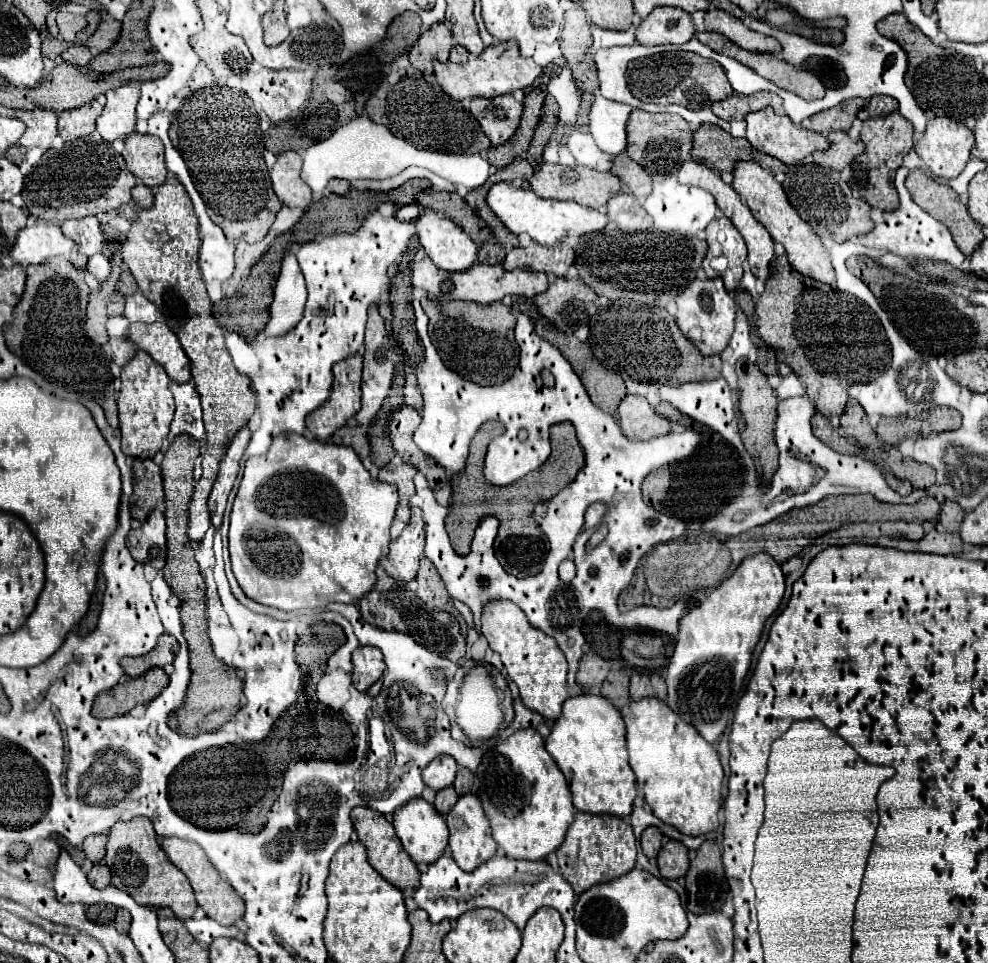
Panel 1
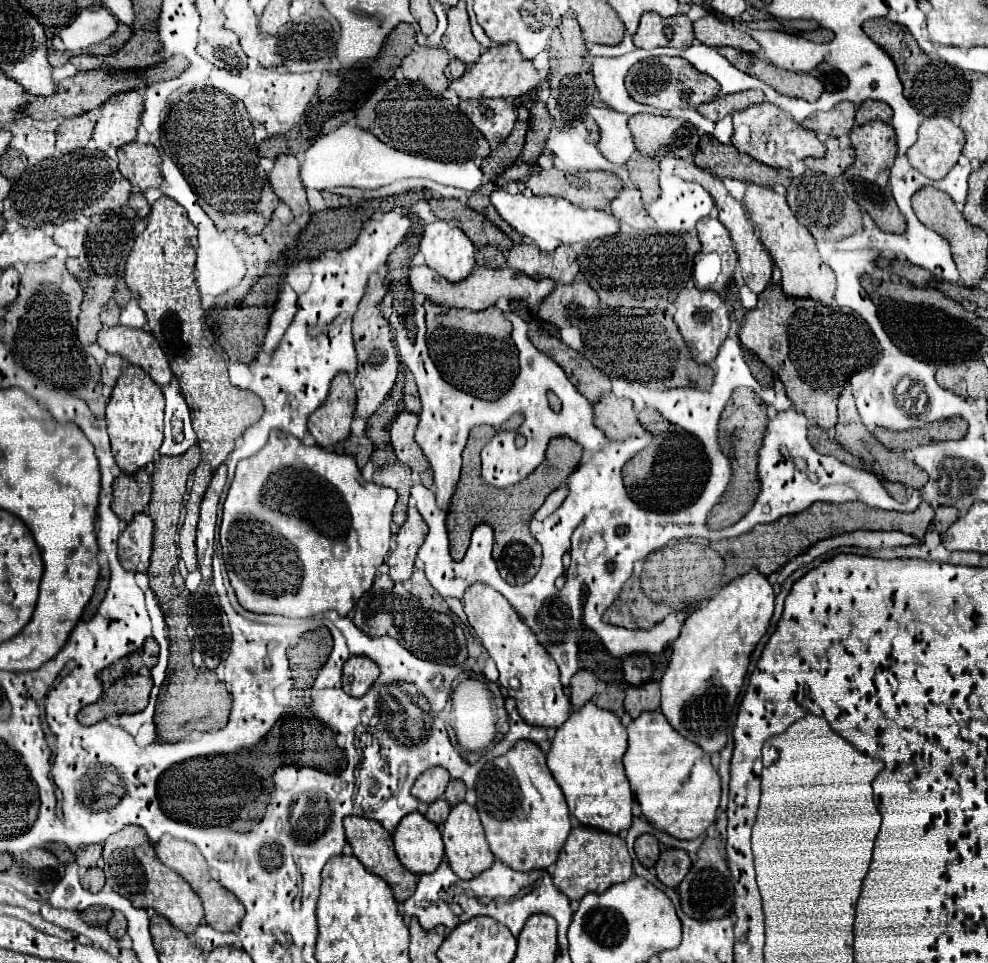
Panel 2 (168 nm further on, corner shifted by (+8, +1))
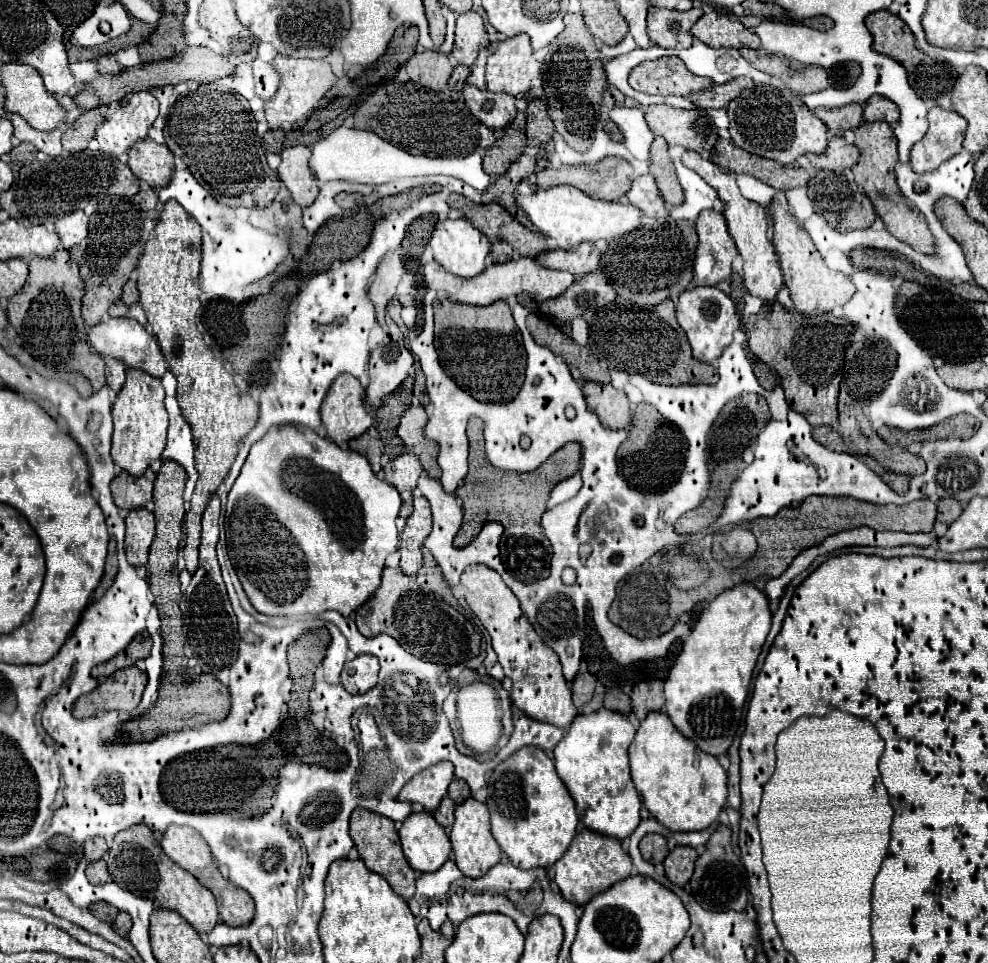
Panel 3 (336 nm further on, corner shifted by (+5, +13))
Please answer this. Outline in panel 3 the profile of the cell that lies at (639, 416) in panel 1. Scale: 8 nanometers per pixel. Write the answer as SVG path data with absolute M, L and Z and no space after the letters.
M586 382L584 388L584 398L588 410L592 410L600 422L612 430L624 430L632 422L630 414L630 404L628 398L622 390L616 390L610 384L596 384L596 382Z

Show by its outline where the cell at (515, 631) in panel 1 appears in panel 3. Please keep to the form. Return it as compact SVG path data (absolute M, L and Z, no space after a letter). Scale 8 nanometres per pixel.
M484 564L468 566L468 570L462 574L462 584L466 588L466 602L470 610L488 630L492 648L498 654L498 662L502 664L506 678L512 680L512 704L534 720L552 724L556 728L568 728L570 722L574 722L578 716L578 710L572 704L572 692L562 676L560 660L556 658L554 650L544 646L540 636L526 622L514 592L492 568Z

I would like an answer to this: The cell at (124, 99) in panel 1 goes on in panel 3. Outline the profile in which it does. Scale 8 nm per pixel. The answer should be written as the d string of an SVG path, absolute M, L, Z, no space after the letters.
M152 92L128 94L110 118L98 126L96 140L100 150L112 156L124 154L134 142L146 138L150 126L158 118L158 100Z

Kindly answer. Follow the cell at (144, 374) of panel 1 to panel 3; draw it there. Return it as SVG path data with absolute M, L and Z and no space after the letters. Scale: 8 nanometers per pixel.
M126 370L126 382L120 390L114 406L114 434L112 434L112 460L132 476L144 474L152 460L160 460L166 448L168 414L164 408L164 388L160 378L154 378L140 370Z

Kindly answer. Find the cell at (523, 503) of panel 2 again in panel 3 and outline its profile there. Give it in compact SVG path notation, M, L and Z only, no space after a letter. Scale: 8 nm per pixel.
M470 418L468 420L468 440L470 440L470 472L464 478L464 484L456 490L456 496L462 500L464 508L464 524L460 532L454 538L456 548L468 546L472 538L476 538L478 530L486 522L500 522L504 526L502 536L502 554L504 554L504 566L512 578L520 582L538 582L550 574L550 558L552 558L552 546L546 542L546 536L540 526L540 518L546 512L546 502L550 498L552 488L570 478L580 470L580 446L576 442L570 442L562 446L556 454L548 458L538 470L518 474L518 472L502 472L494 468L484 452L484 436L482 436L482 420Z

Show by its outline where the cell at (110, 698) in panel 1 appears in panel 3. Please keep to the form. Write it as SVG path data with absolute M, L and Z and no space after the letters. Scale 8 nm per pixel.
M136 666L122 668L108 676L94 692L80 696L72 706L74 718L88 718L100 710L132 712L140 704L148 678Z

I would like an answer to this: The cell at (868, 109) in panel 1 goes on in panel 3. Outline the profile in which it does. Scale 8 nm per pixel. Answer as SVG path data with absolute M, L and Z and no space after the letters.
M872 96L866 106L864 106L864 120L866 122L888 122L888 124L894 124L900 120L900 114L898 114L898 106L886 98L880 98L880 96Z

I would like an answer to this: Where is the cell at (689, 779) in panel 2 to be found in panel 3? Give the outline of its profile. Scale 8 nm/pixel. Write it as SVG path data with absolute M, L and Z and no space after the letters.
M652 712L640 724L630 746L630 768L642 804L672 832L700 832L708 828L724 808L728 796L724 768L716 758L688 742L664 712Z

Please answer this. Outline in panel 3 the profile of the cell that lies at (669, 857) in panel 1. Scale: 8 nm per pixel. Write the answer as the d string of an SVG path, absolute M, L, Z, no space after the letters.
M676 846L668 858L664 860L664 868L666 868L666 876L672 884L678 886L686 886L690 882L690 876L694 872L694 862L696 862L698 854L694 848L690 846Z

